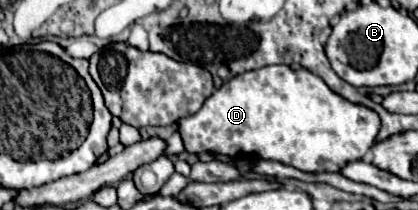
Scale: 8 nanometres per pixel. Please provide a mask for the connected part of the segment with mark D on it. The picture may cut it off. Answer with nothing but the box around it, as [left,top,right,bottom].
[178,66,380,172]

